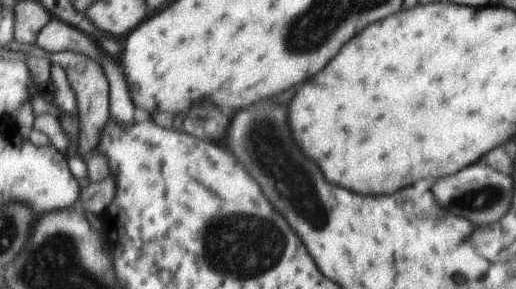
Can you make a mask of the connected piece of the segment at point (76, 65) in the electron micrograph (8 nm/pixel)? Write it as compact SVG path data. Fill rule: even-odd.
M50 52L48 55L52 61L60 63L68 75L70 75L70 81L78 93L78 99L80 99L80 115L82 115L82 151L80 155L84 159L88 159L96 149L98 145L102 143L102 135L104 135L104 129L108 127L108 123L112 121L112 111L110 111L110 81L108 81L108 75L106 71L102 69L102 65L86 55L80 55L80 53L55 53Z

